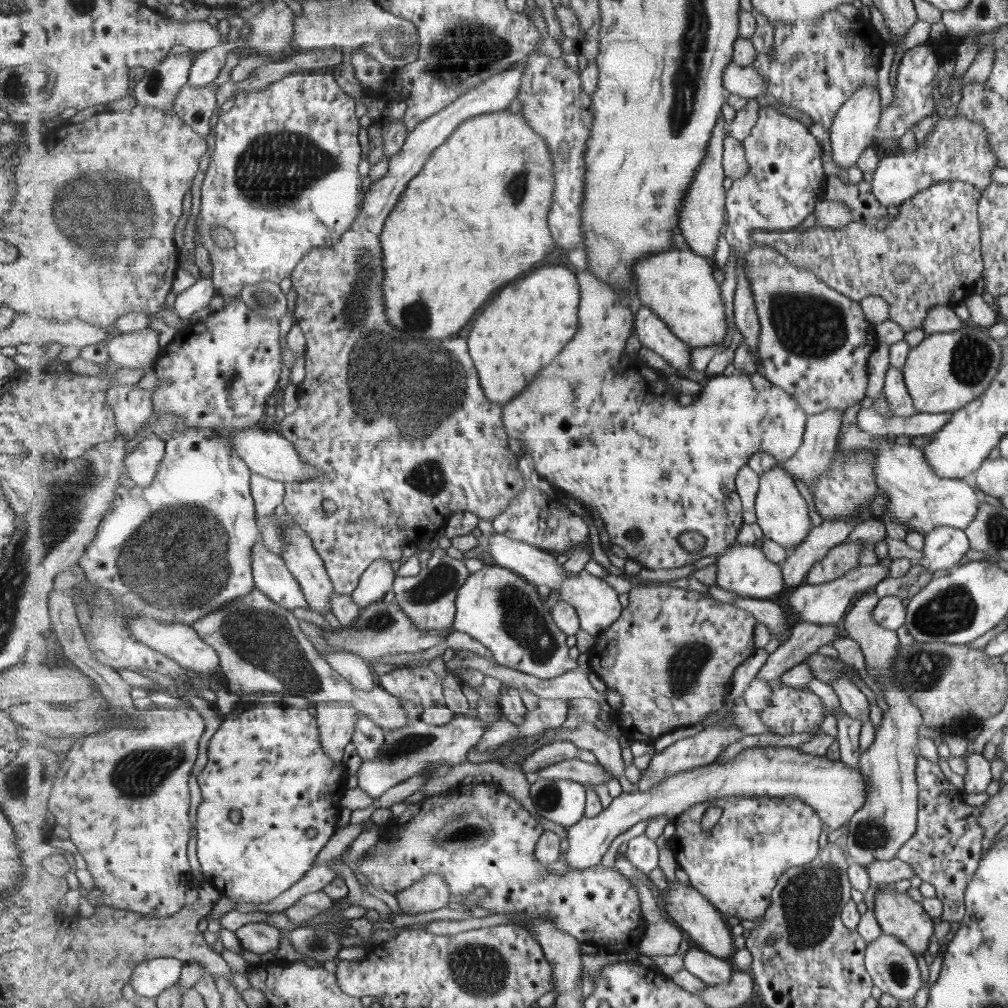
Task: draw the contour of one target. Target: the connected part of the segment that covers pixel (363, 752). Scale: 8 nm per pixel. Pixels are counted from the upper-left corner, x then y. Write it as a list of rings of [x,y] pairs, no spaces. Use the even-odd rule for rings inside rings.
[[[360,712],[352,742],[356,744],[359,756],[363,761],[374,760],[380,755],[385,744],[386,734],[386,730],[365,713]]]

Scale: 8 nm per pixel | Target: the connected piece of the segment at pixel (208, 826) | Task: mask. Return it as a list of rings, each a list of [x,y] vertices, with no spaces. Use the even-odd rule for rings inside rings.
[[[216,690],[217,700],[215,705],[224,711],[224,722],[219,731],[210,740],[208,746],[208,761],[203,771],[198,775],[201,790],[203,790],[203,804],[199,806],[199,838],[197,838],[197,857],[202,868],[202,874],[206,882],[213,883],[223,894],[233,900],[233,902],[253,902],[263,904],[281,896],[287,892],[294,884],[297,884],[309,870],[312,870],[316,863],[316,858],[321,851],[324,851],[333,835],[338,829],[339,812],[343,794],[347,791],[347,770],[345,764],[337,766],[336,762],[326,753],[322,745],[319,722],[317,714],[311,714],[307,709],[285,706],[281,703],[258,703],[265,700],[264,693],[233,693],[230,690]],[[231,810],[240,810],[242,819],[235,824],[231,820]],[[315,828],[317,833],[314,837],[307,836],[307,830]]]

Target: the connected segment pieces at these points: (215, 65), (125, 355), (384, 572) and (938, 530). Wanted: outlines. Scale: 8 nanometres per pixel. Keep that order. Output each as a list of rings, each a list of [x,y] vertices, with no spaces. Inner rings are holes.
[[[225,42],[215,48],[201,51],[191,67],[188,84],[194,87],[211,86],[213,80],[223,70],[223,66],[227,64],[227,54],[231,50],[235,50],[233,44]]]
[[[150,327],[113,337],[108,354],[119,368],[142,369],[144,374],[154,369],[159,354],[163,352],[160,332]]]
[[[387,559],[376,560],[362,574],[360,584],[351,594],[353,602],[361,608],[379,603],[385,598],[385,594],[392,590],[395,584],[396,568],[394,564]]]
[[[945,526],[935,527],[932,531],[924,535],[923,548],[921,550],[923,557],[921,557],[918,564],[934,575],[944,573],[955,567],[969,548],[967,534],[961,529]]]

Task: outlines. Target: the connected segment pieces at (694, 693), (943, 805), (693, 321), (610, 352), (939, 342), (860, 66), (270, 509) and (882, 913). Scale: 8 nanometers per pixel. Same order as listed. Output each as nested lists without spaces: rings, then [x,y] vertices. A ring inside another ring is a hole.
[[[633,585],[629,592],[628,600],[630,604],[625,607],[622,616],[607,630],[603,631],[596,637],[591,646],[589,654],[589,669],[594,674],[597,674],[605,685],[614,690],[622,697],[623,706],[619,709],[617,717],[621,722],[621,729],[625,735],[631,738],[641,738],[644,740],[656,741],[664,734],[669,734],[683,727],[692,727],[697,723],[703,722],[705,718],[712,716],[713,712],[723,710],[723,700],[729,694],[730,682],[733,680],[735,670],[745,662],[747,658],[755,654],[755,626],[759,623],[755,620],[755,616],[749,611],[739,608],[734,604],[722,604],[717,602],[715,598],[711,598],[708,594],[701,594],[695,590],[687,590],[683,588],[671,588],[671,586],[655,586],[649,585]]]
[[[919,755],[915,784],[919,794],[915,834],[899,848],[895,858],[909,864],[923,883],[933,886],[942,904],[939,920],[958,922],[964,918],[965,887],[976,872],[983,850],[984,829],[978,824],[980,808],[964,803],[963,792],[945,779],[937,764]]]
[[[691,250],[657,253],[639,259],[634,272],[642,306],[652,308],[690,348],[724,343],[728,333],[725,303],[707,257]]]
[[[583,269],[577,271],[577,275],[580,280],[581,293],[579,312],[581,332],[577,334],[577,340],[573,340],[573,344],[569,344],[569,348],[565,348],[565,352],[563,352],[565,356],[559,356],[549,368],[543,368],[541,376],[537,376],[537,380],[533,380],[533,384],[529,384],[527,390],[513,398],[511,404],[503,406],[504,429],[508,432],[508,436],[522,440],[522,447],[531,454],[535,470],[543,479],[546,479],[551,485],[555,485],[559,492],[570,494],[582,501],[588,508],[592,507],[598,511],[609,534],[610,544],[616,544],[623,548],[627,552],[628,558],[636,559],[644,567],[653,570],[657,570],[657,568],[671,570],[671,568],[681,568],[681,566],[695,564],[697,560],[701,560],[705,556],[718,556],[715,564],[717,565],[716,584],[719,588],[732,594],[738,594],[738,596],[755,599],[769,600],[773,596],[781,594],[786,588],[782,567],[769,560],[762,547],[757,548],[752,544],[739,545],[737,543],[737,536],[739,536],[739,532],[743,528],[744,510],[742,498],[736,487],[736,476],[741,467],[747,465],[749,459],[758,452],[768,452],[780,462],[793,458],[804,442],[809,414],[788,392],[773,385],[765,375],[759,372],[750,375],[729,372],[725,375],[709,377],[709,380],[703,385],[702,390],[697,394],[693,402],[690,405],[681,406],[677,399],[679,392],[675,391],[673,386],[669,386],[669,382],[665,380],[666,376],[653,368],[645,368],[646,364],[643,364],[640,360],[635,362],[635,370],[633,370],[633,366],[631,366],[633,360],[628,359],[625,346],[627,346],[627,340],[631,338],[631,332],[635,332],[633,328],[636,328],[636,315],[633,315],[633,310],[629,308],[627,301],[619,293],[615,292],[610,284],[599,280],[591,271]],[[633,386],[635,386],[637,398],[629,400],[631,394],[633,394]],[[631,530],[639,532],[641,536],[639,541],[629,538]],[[691,530],[695,530],[706,539],[705,546],[699,551],[689,552],[679,545],[679,536],[683,532],[691,532]]]
[[[968,324],[966,327],[961,327],[957,331],[953,332],[944,332],[944,333],[935,333],[931,335],[926,335],[924,339],[919,342],[919,344],[913,348],[908,350],[907,358],[904,360],[904,366],[900,369],[902,372],[902,380],[904,386],[912,400],[912,405],[914,406],[914,410],[917,413],[927,413],[927,414],[937,414],[941,412],[953,412],[959,410],[961,407],[964,407],[965,404],[971,403],[972,400],[979,398],[981,393],[986,389],[989,389],[989,383],[992,383],[993,378],[995,378],[997,371],[1000,370],[999,362],[1001,362],[1001,351],[999,350],[999,345],[995,339],[991,339],[987,330],[980,328],[979,326],[973,326],[972,324]]]
[[[826,12],[823,19],[775,26],[775,55],[758,53],[753,67],[759,69],[768,87],[766,95],[785,107],[799,110],[814,123],[833,127],[841,108],[864,84],[877,87],[881,42],[869,20],[845,18],[841,12]]]
[[[252,473],[252,495],[256,500],[257,516],[259,518],[271,516],[279,508],[279,504],[284,504],[286,483]]]
[[[893,883],[881,885],[874,894],[873,914],[879,925],[880,932],[886,935],[896,936],[916,958],[919,952],[927,948],[929,936],[933,934],[933,922],[923,912],[923,906],[906,892],[897,892]]]

